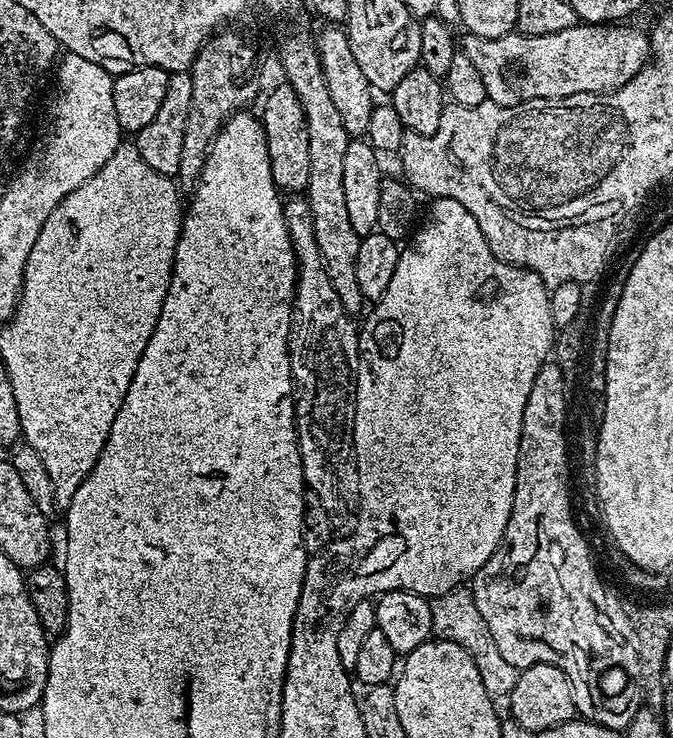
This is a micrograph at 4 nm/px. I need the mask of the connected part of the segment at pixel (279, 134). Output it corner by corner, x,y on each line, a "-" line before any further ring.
280,82
265,98
264,109
258,112
258,119
264,125
270,154
270,174
276,187
284,194
303,193
310,182
310,142
306,138
306,114
302,114
302,102
298,102
298,94
294,94
287,82

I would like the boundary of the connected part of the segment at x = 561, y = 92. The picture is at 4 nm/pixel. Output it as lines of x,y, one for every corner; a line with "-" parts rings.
577,22
570,30
558,30
558,34
538,34
537,36
523,36
521,32
515,30
508,32
502,38
486,38
465,35
465,39
460,42
461,53
470,59
470,62
476,67
478,74
482,77
483,85
486,86
486,94
488,99
493,100
496,104
502,106
518,106
519,104
527,104
529,100
557,100
558,98
566,98
573,96
579,92
613,92
615,88
621,88
626,82
630,82
630,78
634,78
643,70
645,64
650,59
650,40
647,35
644,36
636,28
620,28
624,26
601,26
598,24
586,24

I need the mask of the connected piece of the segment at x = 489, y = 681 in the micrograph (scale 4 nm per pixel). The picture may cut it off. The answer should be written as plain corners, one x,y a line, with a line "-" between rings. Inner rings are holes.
464,586
454,588
451,592
441,596
431,597
430,603
432,606
430,610
432,636
437,640
449,640
467,650
478,666
478,674
482,674
482,682
486,686
486,690
492,693
493,697
507,697
514,686
518,670
514,666
510,666
510,662
506,662
506,658
502,658
498,646
494,646
494,638
486,626
482,614
478,614
478,606
474,602
471,591

